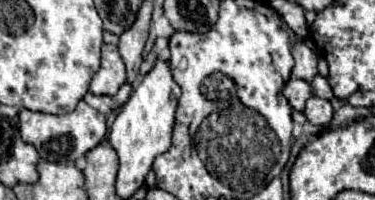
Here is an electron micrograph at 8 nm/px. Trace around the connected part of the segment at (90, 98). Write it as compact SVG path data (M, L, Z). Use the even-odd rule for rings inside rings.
M87 94L85 96L85 102L93 108L97 108L101 114L107 114L113 110L113 98L111 96L93 96L93 94Z

